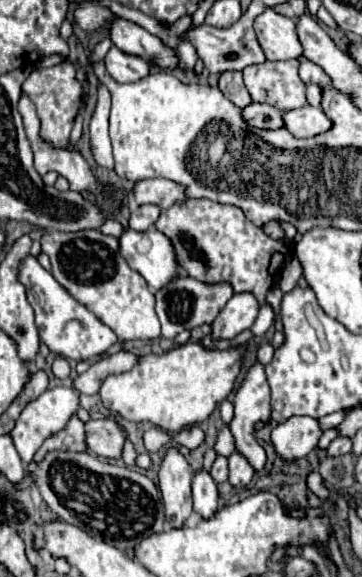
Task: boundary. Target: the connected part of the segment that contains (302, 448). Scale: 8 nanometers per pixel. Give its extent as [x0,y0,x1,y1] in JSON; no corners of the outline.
[272,417,322,461]

